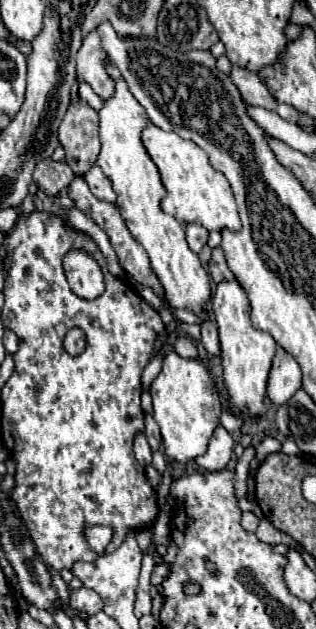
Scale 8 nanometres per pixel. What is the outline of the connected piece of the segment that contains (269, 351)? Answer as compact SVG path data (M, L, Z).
M237 280L231 282L219 282L217 290L213 294L213 312L219 326L219 340L221 340L221 366L223 366L223 380L229 392L229 402L237 412L247 414L263 414L265 406L265 388L267 388L267 376L271 368L271 360L275 354L275 340L257 328L251 326L249 320L249 300L247 292L241 288Z

